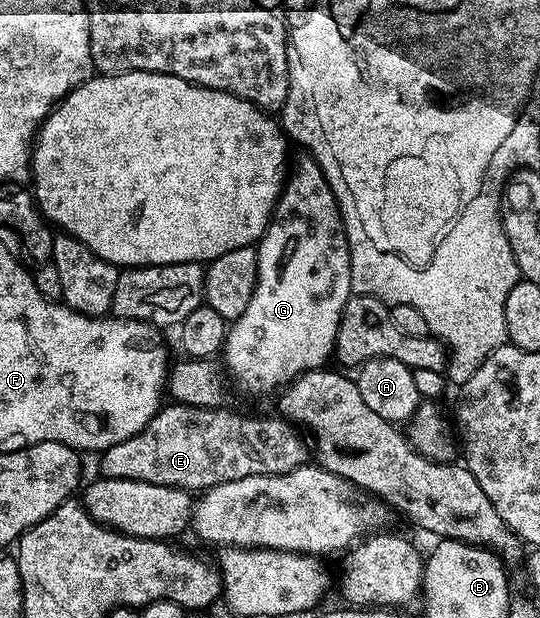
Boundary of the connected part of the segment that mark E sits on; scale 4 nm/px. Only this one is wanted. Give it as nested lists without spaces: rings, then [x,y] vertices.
[[[175,401],[169,404],[169,407],[168,404],[161,406],[156,416],[134,437],[115,443],[99,456],[99,474],[103,478],[137,479],[154,485],[177,487],[189,493],[203,493],[209,487],[217,487],[226,481],[238,481],[242,477],[290,473],[309,462],[310,447],[305,436],[291,422],[283,418],[256,420],[234,415],[230,411],[224,411],[225,409],[187,407],[184,403]]]

